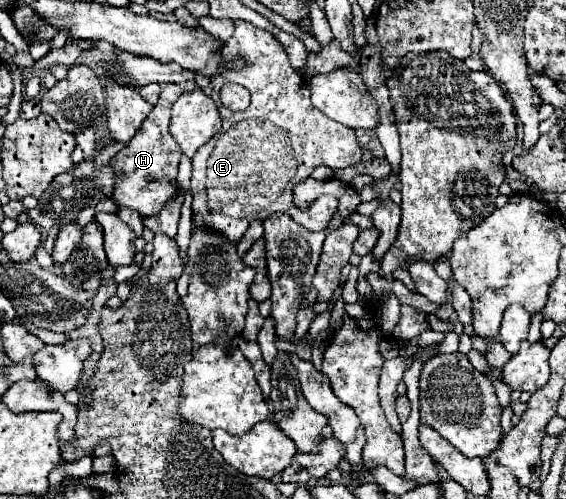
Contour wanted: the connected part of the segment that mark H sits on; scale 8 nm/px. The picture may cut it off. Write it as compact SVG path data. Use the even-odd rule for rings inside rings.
M165 85L153 111L139 127L139 133L127 143L123 151L119 151L111 159L111 165L119 169L119 185L115 187L113 199L117 207L131 207L141 217L149 217L157 215L163 209L163 205L177 193L177 167L181 153L179 145L175 145L175 139L169 133L169 117L171 107L181 93L183 91L179 89L179 85Z

